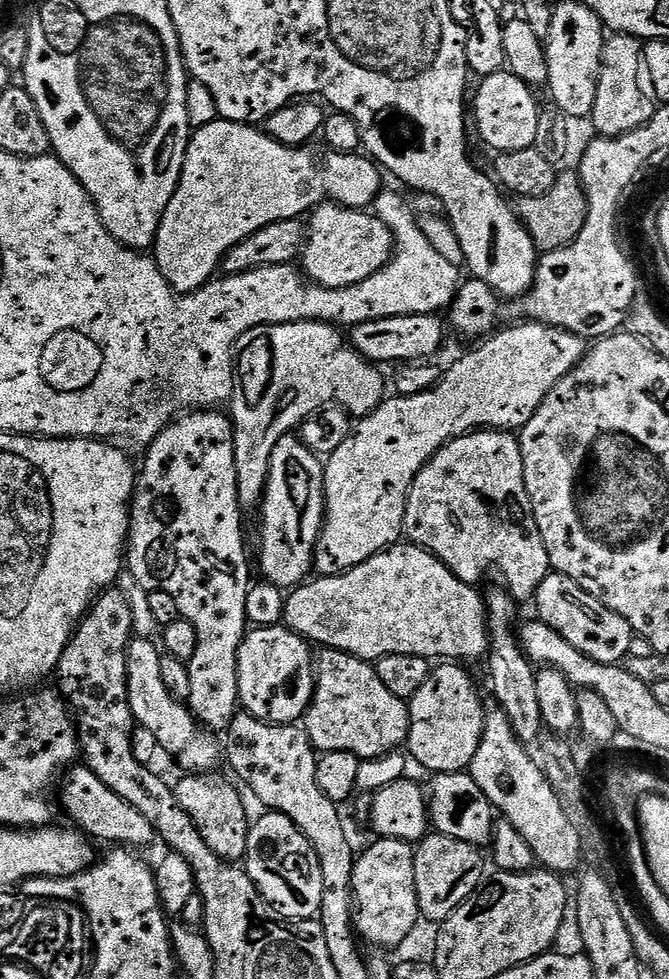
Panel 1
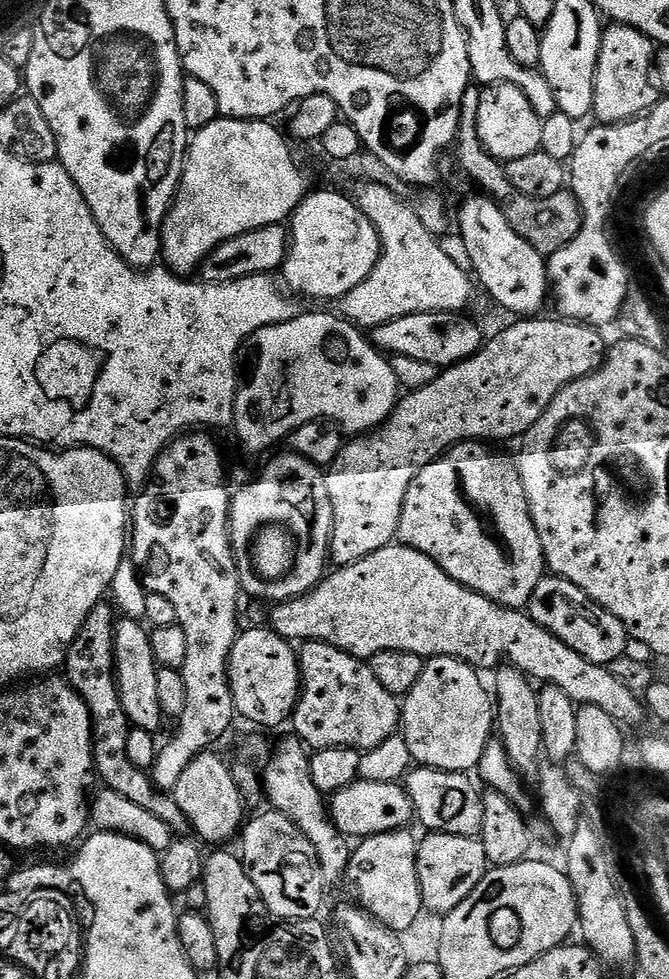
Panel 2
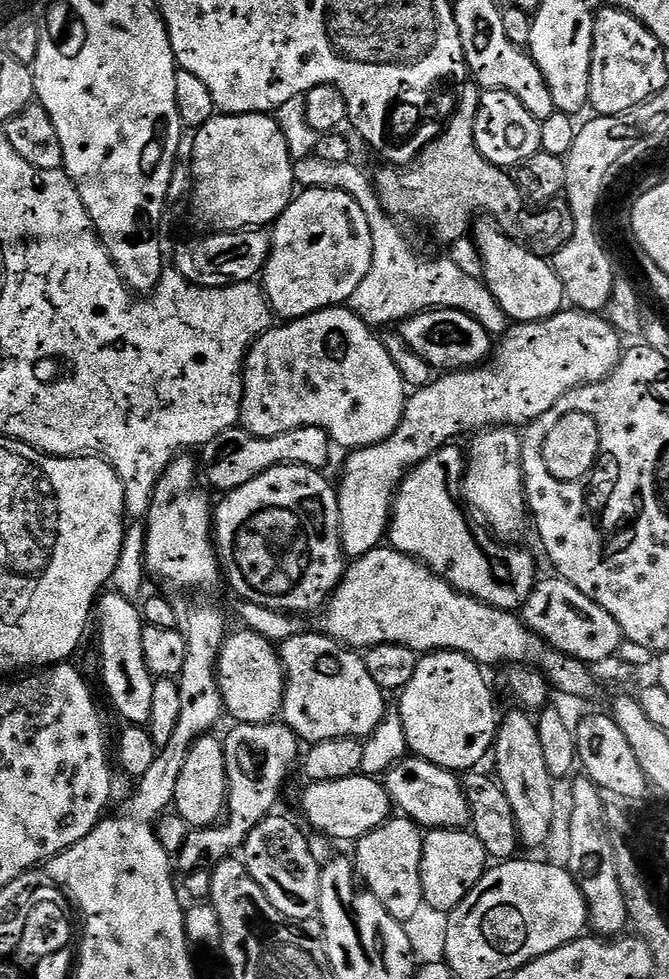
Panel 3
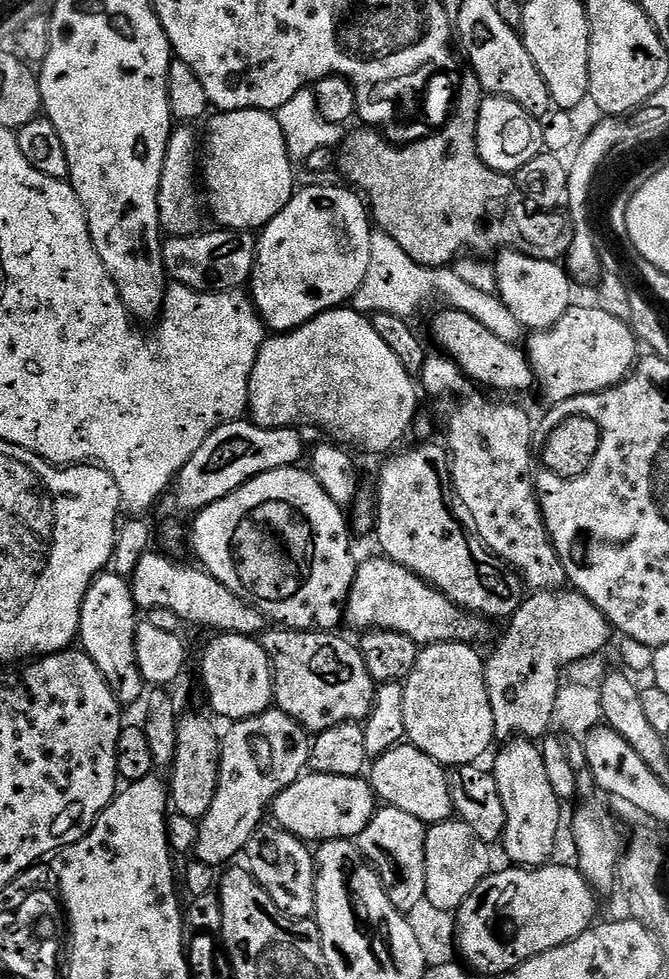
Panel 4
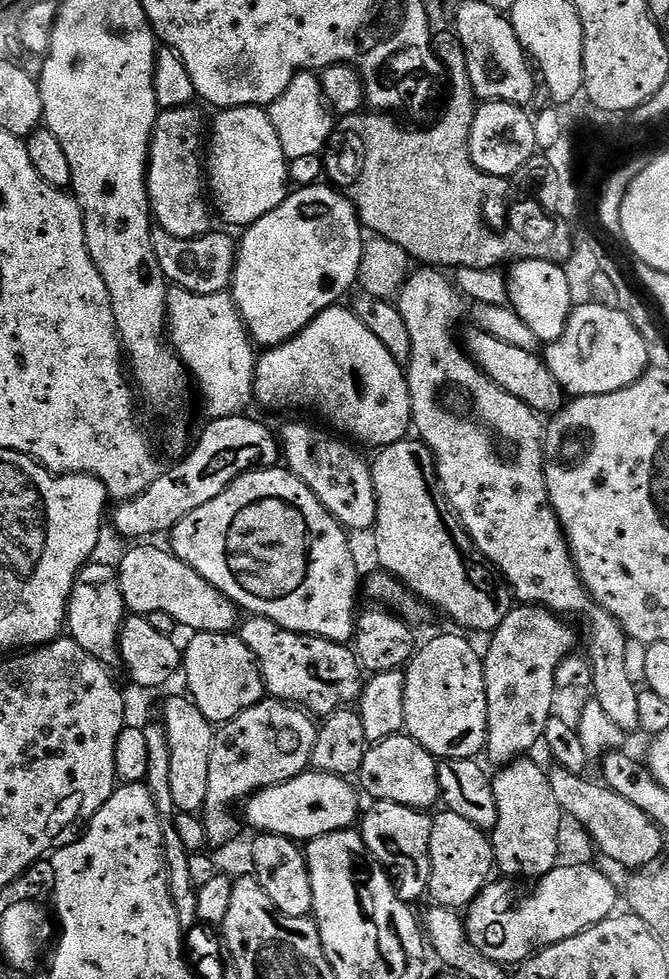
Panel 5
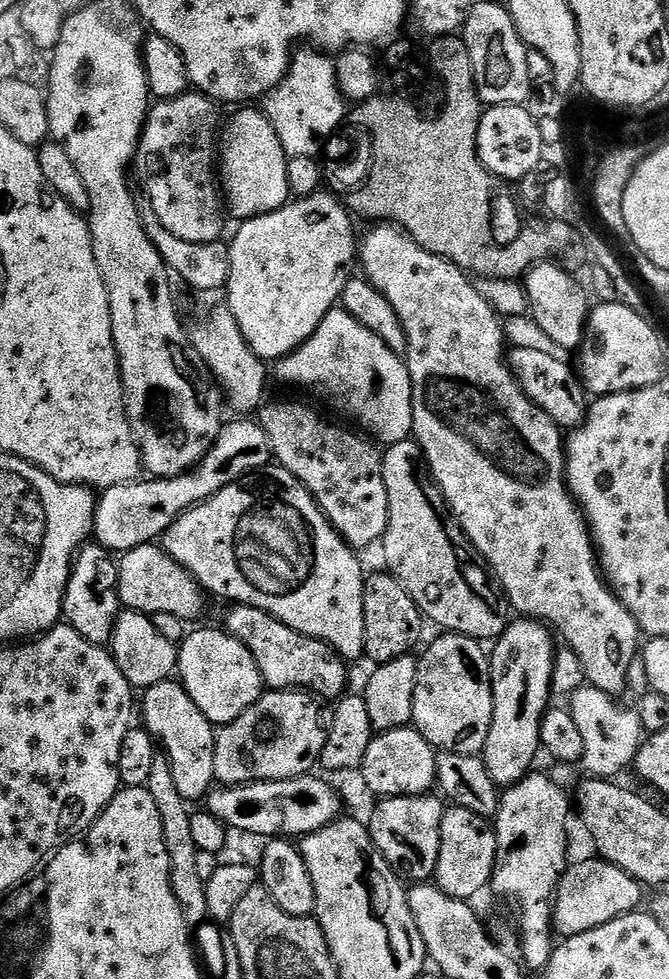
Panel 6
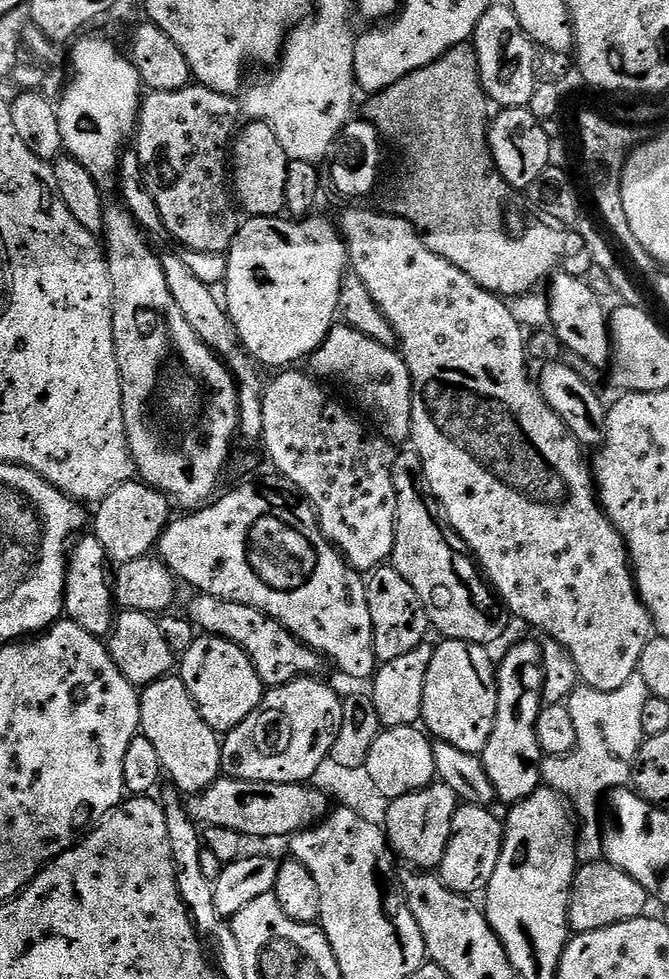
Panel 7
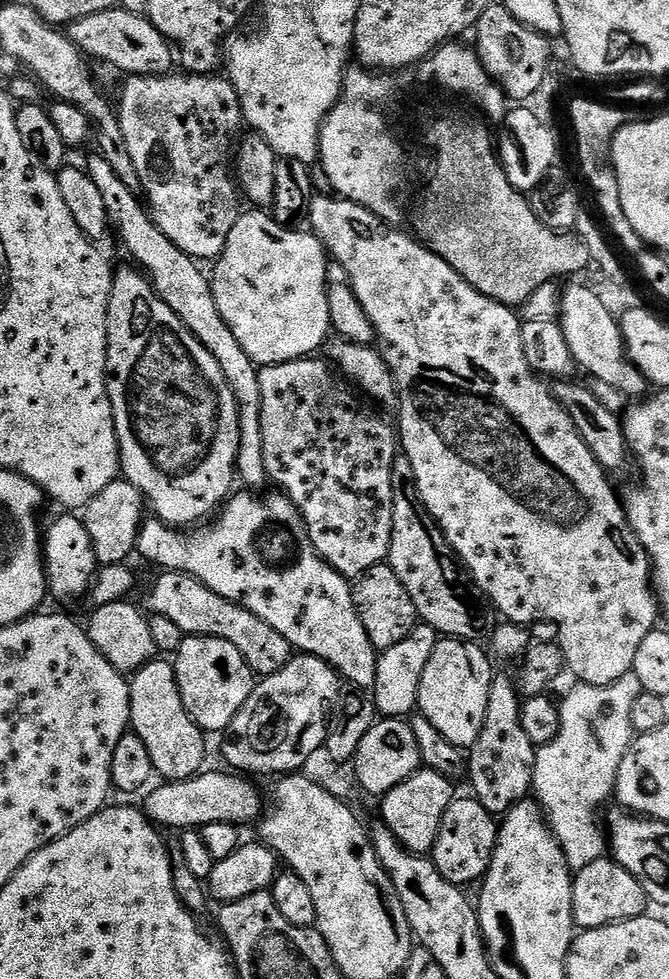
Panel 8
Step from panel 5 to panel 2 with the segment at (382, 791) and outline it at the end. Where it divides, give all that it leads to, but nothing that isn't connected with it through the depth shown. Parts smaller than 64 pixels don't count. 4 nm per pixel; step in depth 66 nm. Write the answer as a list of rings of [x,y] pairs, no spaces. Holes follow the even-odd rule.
[[[413,767],[406,777],[406,787],[418,824],[420,820],[421,826],[428,832],[449,832],[459,836],[479,837],[483,830],[483,795],[481,789],[476,789],[477,781],[472,781],[472,778],[466,772],[439,772],[436,768]]]

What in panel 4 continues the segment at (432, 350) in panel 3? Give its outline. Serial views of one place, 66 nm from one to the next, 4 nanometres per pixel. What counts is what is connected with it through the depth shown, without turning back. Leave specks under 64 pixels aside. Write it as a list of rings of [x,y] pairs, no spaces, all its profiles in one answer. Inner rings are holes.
[[[445,307],[443,311],[432,320],[432,340],[440,347],[437,349],[454,361],[469,380],[485,389],[497,388],[500,392],[524,392],[531,384],[533,387],[532,364],[517,345],[502,342],[502,338],[490,334],[478,318],[470,318],[470,314],[459,312],[457,308]]]

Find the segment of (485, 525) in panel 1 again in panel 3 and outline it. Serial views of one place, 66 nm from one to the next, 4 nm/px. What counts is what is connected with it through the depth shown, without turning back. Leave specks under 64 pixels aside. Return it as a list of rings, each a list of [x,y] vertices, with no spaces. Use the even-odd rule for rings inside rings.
[[[456,446],[441,448],[439,452],[422,461],[417,468],[412,469],[404,477],[400,489],[396,491],[396,498],[392,501],[392,519],[388,525],[387,543],[399,552],[413,556],[435,576],[442,577],[450,587],[465,592],[467,596],[473,596],[475,600],[481,600],[482,603],[495,608],[523,609],[524,603],[528,601],[538,583],[536,560],[530,553],[523,552],[520,546],[501,542],[475,515],[468,516],[469,509],[466,507],[462,487],[465,471],[465,453],[459,452]]]

